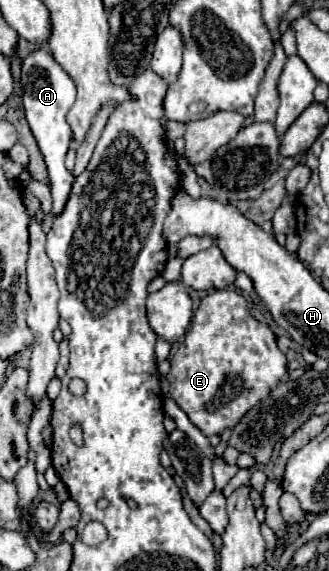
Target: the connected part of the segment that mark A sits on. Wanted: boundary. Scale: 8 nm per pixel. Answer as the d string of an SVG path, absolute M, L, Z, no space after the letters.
M36 48L22 62L22 88L24 88L22 102L26 110L26 120L32 128L32 134L38 140L40 152L44 154L48 174L50 174L50 188L52 188L52 200L54 200L52 212L60 214L64 210L64 204L70 196L70 188L74 182L74 176L64 166L64 156L68 152L70 138L72 138L72 130L66 122L66 114L74 104L76 86L74 86L74 80L64 72L64 68L56 64L54 56L48 50Z

